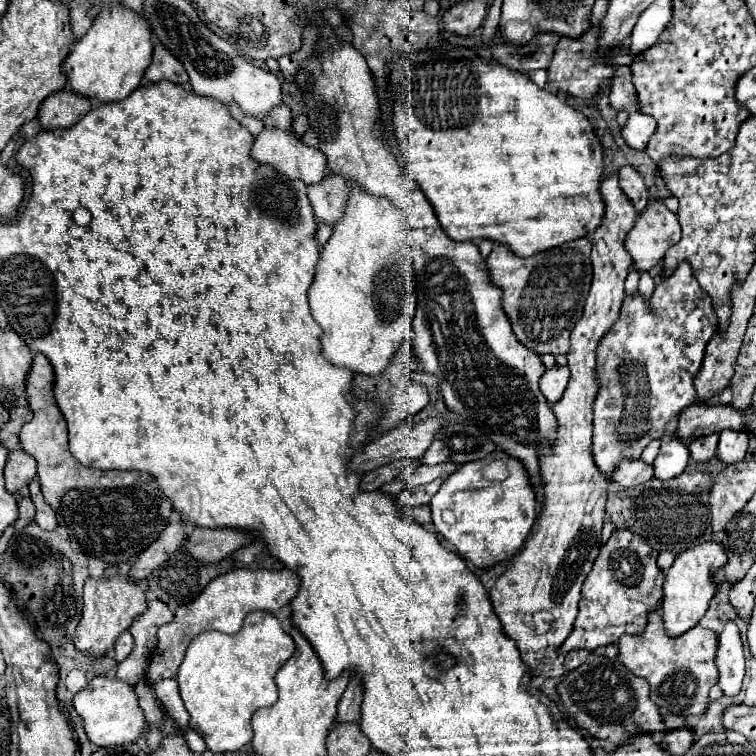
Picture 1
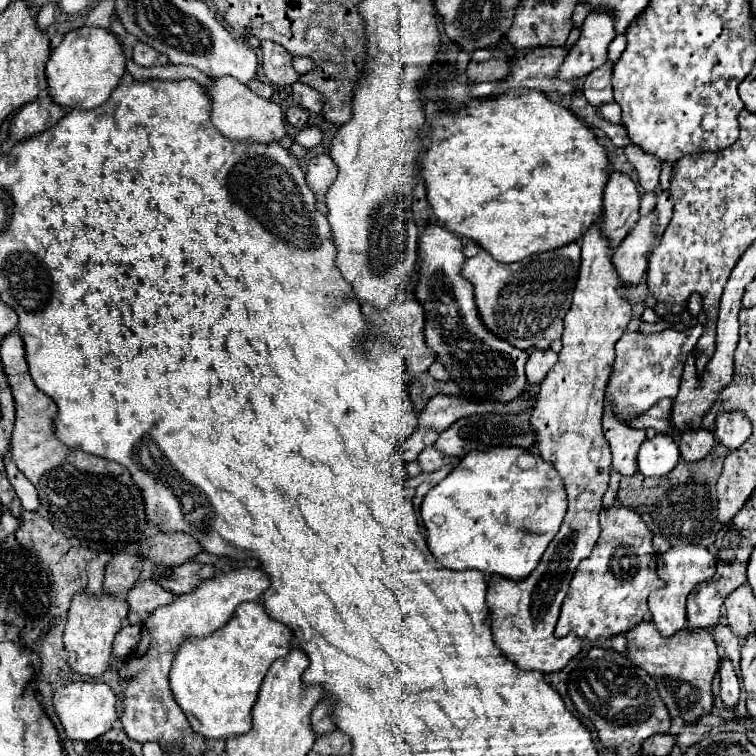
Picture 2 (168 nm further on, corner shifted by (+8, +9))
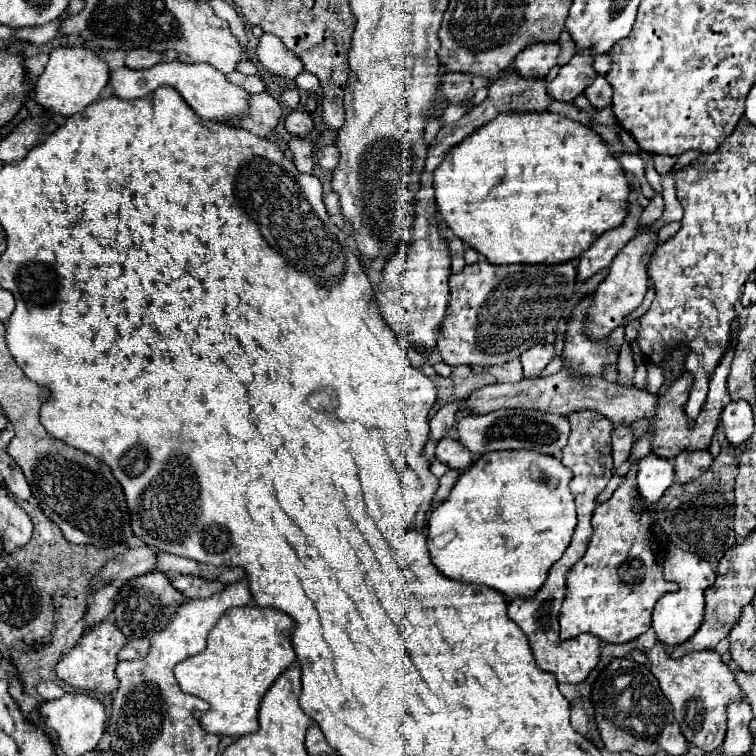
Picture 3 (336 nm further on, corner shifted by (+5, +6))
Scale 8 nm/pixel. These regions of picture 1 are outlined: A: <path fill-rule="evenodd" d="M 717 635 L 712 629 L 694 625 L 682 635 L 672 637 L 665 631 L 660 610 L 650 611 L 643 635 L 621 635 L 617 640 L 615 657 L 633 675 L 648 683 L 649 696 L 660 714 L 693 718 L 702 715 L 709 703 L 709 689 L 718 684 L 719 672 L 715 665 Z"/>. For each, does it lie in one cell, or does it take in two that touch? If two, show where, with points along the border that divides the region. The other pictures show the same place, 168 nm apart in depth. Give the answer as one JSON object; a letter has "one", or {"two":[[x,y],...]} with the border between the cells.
{"A":"one"}

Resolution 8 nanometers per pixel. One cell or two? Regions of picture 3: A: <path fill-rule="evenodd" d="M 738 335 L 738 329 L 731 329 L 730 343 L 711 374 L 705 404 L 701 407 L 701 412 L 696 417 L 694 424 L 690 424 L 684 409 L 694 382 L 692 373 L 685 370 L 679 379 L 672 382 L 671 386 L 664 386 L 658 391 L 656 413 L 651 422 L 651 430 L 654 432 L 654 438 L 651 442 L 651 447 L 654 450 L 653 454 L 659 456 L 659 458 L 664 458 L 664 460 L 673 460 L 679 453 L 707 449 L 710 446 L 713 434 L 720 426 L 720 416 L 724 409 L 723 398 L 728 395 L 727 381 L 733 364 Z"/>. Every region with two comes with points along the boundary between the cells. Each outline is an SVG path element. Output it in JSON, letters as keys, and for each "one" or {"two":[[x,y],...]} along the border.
{"A":"one"}

